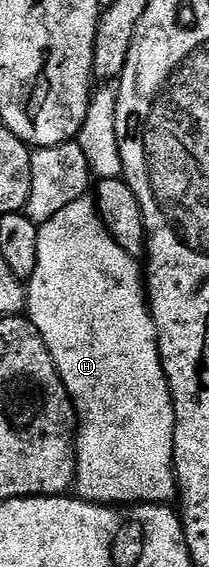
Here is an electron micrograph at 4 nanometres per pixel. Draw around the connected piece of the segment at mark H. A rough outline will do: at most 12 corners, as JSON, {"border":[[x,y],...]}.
{"border":[[89,194],[41,224],[26,311],[78,413],[77,498],[171,502],[144,271]]}

